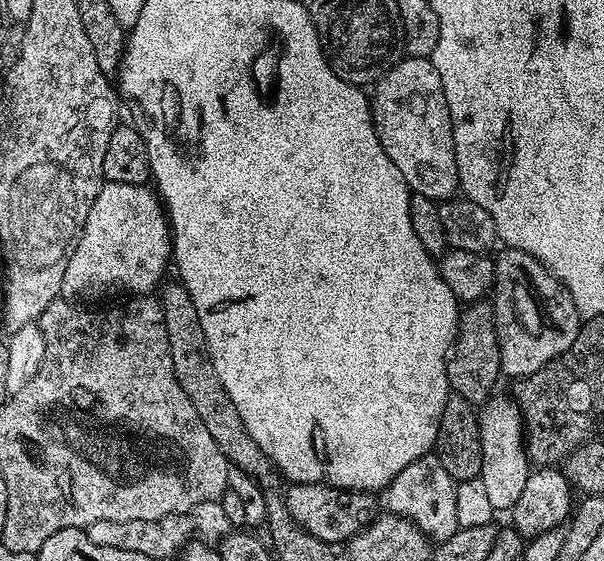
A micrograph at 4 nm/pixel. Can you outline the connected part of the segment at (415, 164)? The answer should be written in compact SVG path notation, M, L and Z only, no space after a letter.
M401 57L400 61L375 83L370 101L372 122L376 126L378 140L386 156L394 160L394 168L402 172L402 180L406 180L409 191L432 198L437 204L453 197L460 190L460 177L452 139L452 117L446 104L446 92L442 88L442 76L438 76L438 68L434 68L431 58Z

